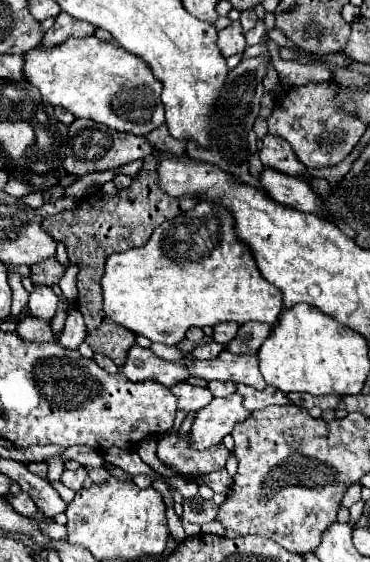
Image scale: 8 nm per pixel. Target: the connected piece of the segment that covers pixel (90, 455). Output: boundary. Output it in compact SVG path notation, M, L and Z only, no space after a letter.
M73 446L65 450L61 459L78 459L82 466L102 467L104 459L101 454L88 446Z

